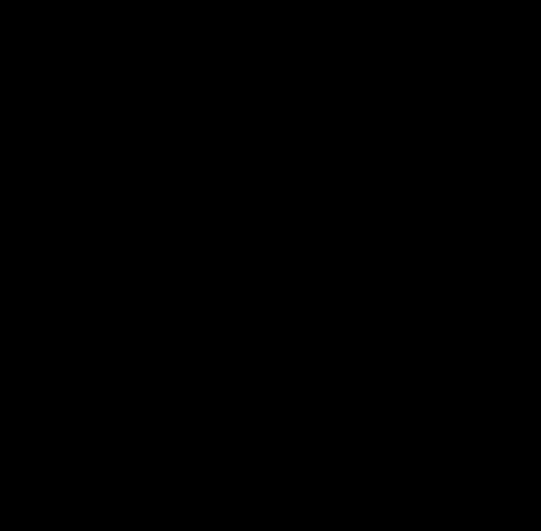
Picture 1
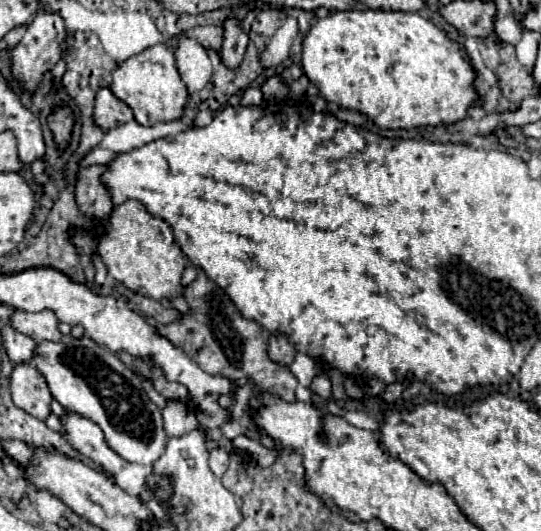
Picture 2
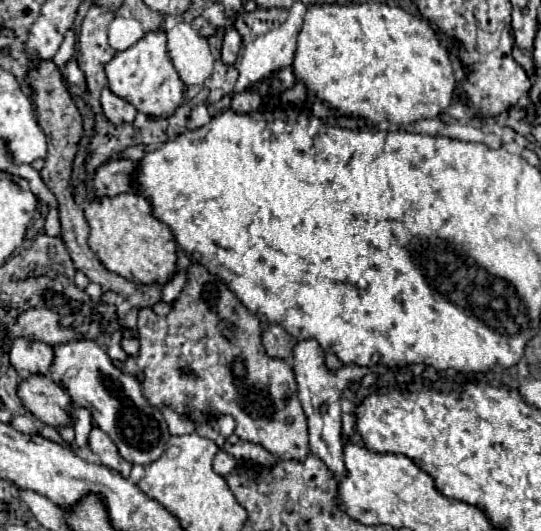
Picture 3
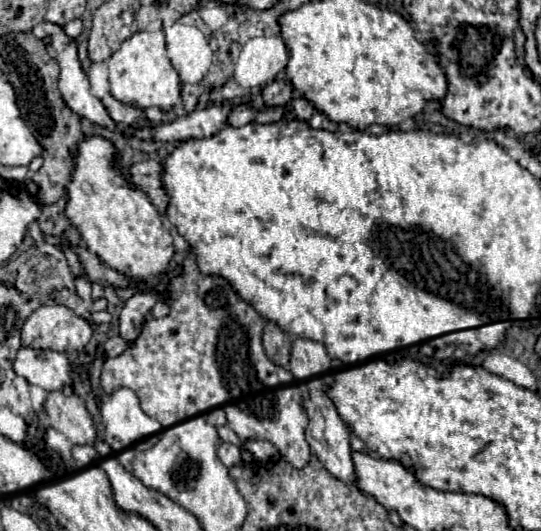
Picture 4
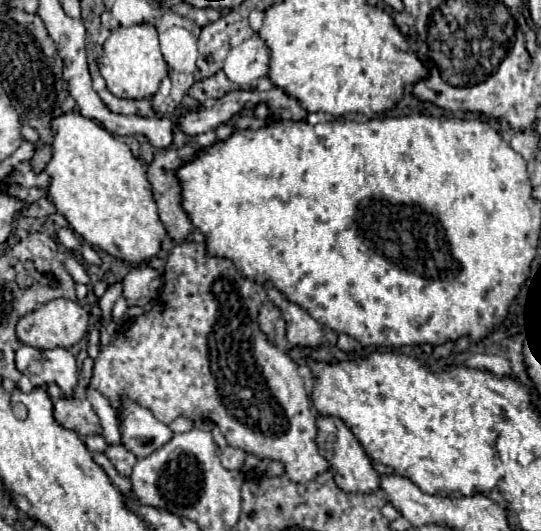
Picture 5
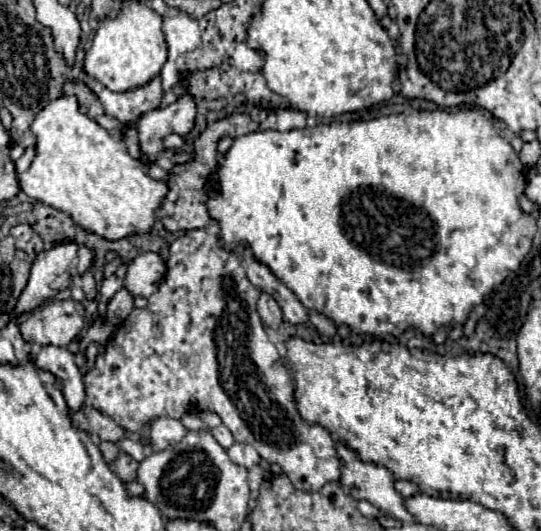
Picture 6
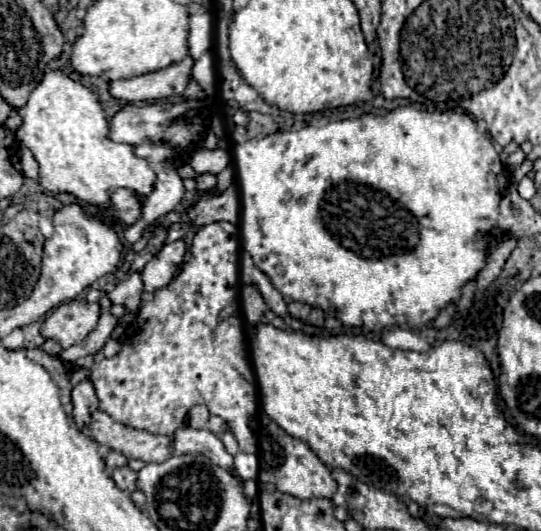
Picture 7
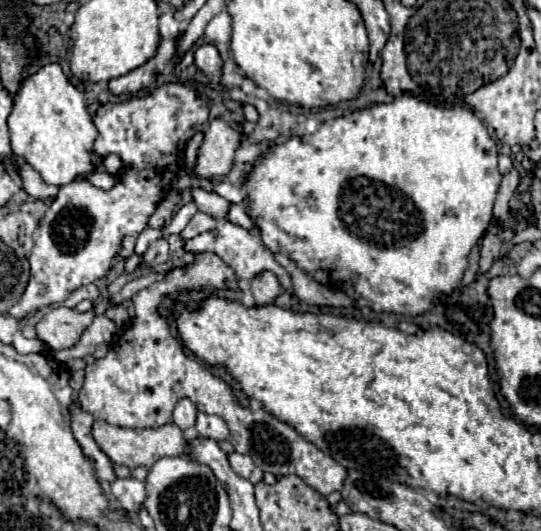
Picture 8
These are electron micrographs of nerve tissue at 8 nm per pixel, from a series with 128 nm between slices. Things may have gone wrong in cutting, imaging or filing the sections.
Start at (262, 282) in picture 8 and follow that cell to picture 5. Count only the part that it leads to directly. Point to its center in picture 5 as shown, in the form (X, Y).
(272, 324)

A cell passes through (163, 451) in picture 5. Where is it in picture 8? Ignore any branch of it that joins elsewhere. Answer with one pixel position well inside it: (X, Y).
(193, 517)

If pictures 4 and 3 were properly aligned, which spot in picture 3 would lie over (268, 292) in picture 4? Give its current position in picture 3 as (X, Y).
(265, 281)

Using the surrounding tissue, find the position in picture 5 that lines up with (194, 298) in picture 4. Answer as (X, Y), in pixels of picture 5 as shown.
(192, 291)

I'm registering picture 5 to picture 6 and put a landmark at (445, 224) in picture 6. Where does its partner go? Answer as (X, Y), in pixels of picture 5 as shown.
(445, 222)

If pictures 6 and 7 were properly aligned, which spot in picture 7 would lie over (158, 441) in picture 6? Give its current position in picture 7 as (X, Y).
(158, 446)

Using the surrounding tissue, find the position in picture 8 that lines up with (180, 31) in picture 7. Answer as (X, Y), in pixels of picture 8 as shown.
(155, 32)

